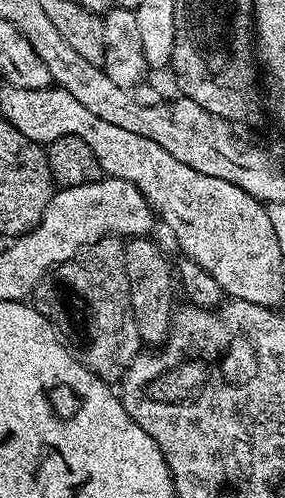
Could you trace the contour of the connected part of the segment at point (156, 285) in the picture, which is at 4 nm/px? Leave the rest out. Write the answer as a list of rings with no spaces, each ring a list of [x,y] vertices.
[[[150,236],[130,238],[123,246],[123,258],[125,259],[125,271],[128,272],[129,298],[132,299],[139,340],[144,346],[158,347],[166,343],[167,333],[171,329],[173,265],[171,261],[167,262],[162,247],[151,240]]]

